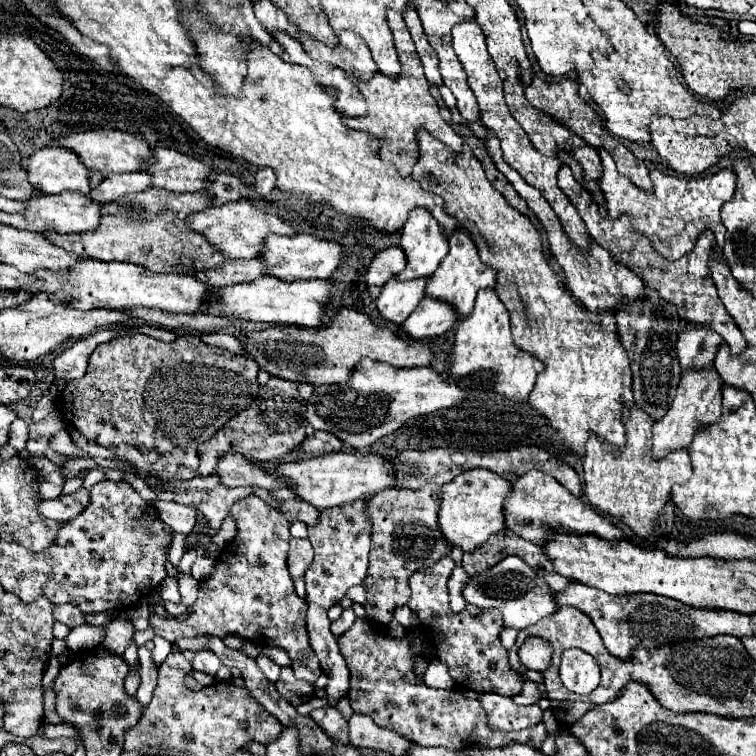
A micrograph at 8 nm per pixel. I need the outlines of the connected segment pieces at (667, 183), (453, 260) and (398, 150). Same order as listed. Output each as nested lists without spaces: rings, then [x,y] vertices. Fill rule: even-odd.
[[[599,148],[597,152],[599,152],[601,164],[603,164],[603,174],[599,178],[599,190],[605,198],[607,214],[611,218],[617,218],[619,214],[629,214],[633,218],[635,230],[647,234],[653,242],[653,248],[657,248],[669,260],[677,260],[677,258],[685,256],[687,252],[691,252],[699,232],[703,232],[705,228],[713,230],[717,246],[719,248],[723,246],[725,228],[721,224],[719,210],[721,210],[723,202],[731,200],[731,196],[735,192],[733,170],[719,170],[717,174],[697,176],[693,180],[685,180],[685,178],[681,180],[663,170],[651,170],[653,192],[645,192],[645,190],[637,188],[627,176],[617,172],[615,162],[603,148]]]
[[[457,230],[451,234],[449,238],[449,254],[445,256],[445,260],[439,264],[439,268],[435,270],[435,274],[429,278],[429,284],[425,288],[425,294],[427,296],[433,296],[433,298],[443,298],[447,300],[449,304],[455,306],[457,310],[457,316],[459,318],[465,318],[473,304],[475,304],[475,296],[481,288],[489,288],[489,286],[495,286],[495,268],[487,266],[481,262],[479,258],[479,252],[477,252],[477,246],[473,244],[473,240],[469,238],[467,232],[463,230]]]
[[[389,8],[387,10],[387,22],[389,22],[389,28],[391,28],[393,38],[395,38],[395,48],[397,48],[399,62],[401,62],[401,74],[397,78],[391,78],[391,76],[385,76],[381,72],[375,72],[367,82],[355,80],[361,96],[367,102],[367,114],[365,116],[347,116],[347,114],[343,114],[341,118],[343,118],[345,126],[349,126],[353,130],[367,132],[375,140],[379,140],[383,144],[379,148],[379,158],[383,162],[389,162],[389,164],[397,166],[399,174],[403,178],[407,178],[411,174],[411,168],[413,168],[415,156],[417,156],[415,130],[419,126],[425,126],[431,134],[437,136],[437,140],[441,140],[443,144],[447,144],[455,152],[461,150],[463,138],[459,134],[455,134],[453,128],[439,114],[439,106],[437,106],[435,98],[429,92],[429,82],[423,74],[423,64],[421,64],[421,60],[415,52],[415,44],[411,40],[411,34],[409,34],[405,22],[403,22],[403,16]]]

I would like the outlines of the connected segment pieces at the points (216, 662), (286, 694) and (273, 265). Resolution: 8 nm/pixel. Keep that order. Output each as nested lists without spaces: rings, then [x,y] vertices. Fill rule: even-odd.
[[[199,650],[199,652],[195,652],[195,658],[193,658],[191,666],[193,666],[193,670],[201,670],[201,672],[207,672],[207,674],[217,674],[217,670],[221,668],[221,660],[211,650]]]
[[[283,666],[281,668],[281,676],[275,682],[275,688],[281,694],[281,698],[287,700],[291,706],[299,706],[299,704],[307,702],[311,698],[311,692],[313,692],[313,686],[309,682],[297,680],[293,676],[291,666]]]
[[[271,234],[267,236],[267,248],[263,252],[263,260],[269,264],[269,274],[287,282],[329,278],[337,270],[337,266],[343,262],[345,256],[347,256],[347,250],[339,242],[317,238],[311,234],[297,234],[293,238]]]

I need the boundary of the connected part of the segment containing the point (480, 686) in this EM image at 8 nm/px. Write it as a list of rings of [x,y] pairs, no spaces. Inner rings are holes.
[[[445,556],[443,560],[439,560],[439,564],[425,570],[417,570],[409,580],[411,584],[409,608],[427,628],[435,658],[447,664],[449,674],[455,682],[463,684],[473,692],[493,690],[493,692],[503,692],[505,696],[519,694],[523,686],[523,676],[515,674],[507,662],[507,650],[503,648],[499,638],[501,630],[505,628],[499,610],[495,608],[489,608],[487,612],[481,610],[479,616],[471,616],[467,610],[455,614],[449,606],[449,592],[447,592],[449,576],[451,576],[451,558]]]

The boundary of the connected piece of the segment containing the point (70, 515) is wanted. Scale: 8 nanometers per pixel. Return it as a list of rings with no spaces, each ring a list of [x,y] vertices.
[[[79,488],[73,494],[61,494],[55,500],[43,500],[37,504],[37,510],[41,516],[57,520],[57,522],[67,522],[79,516],[89,504],[89,492],[85,488]]]

